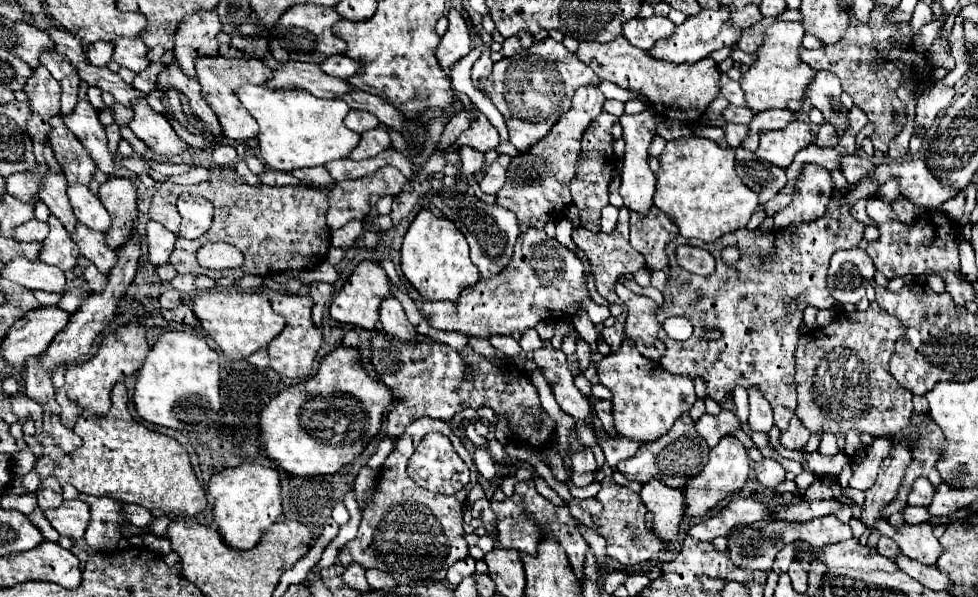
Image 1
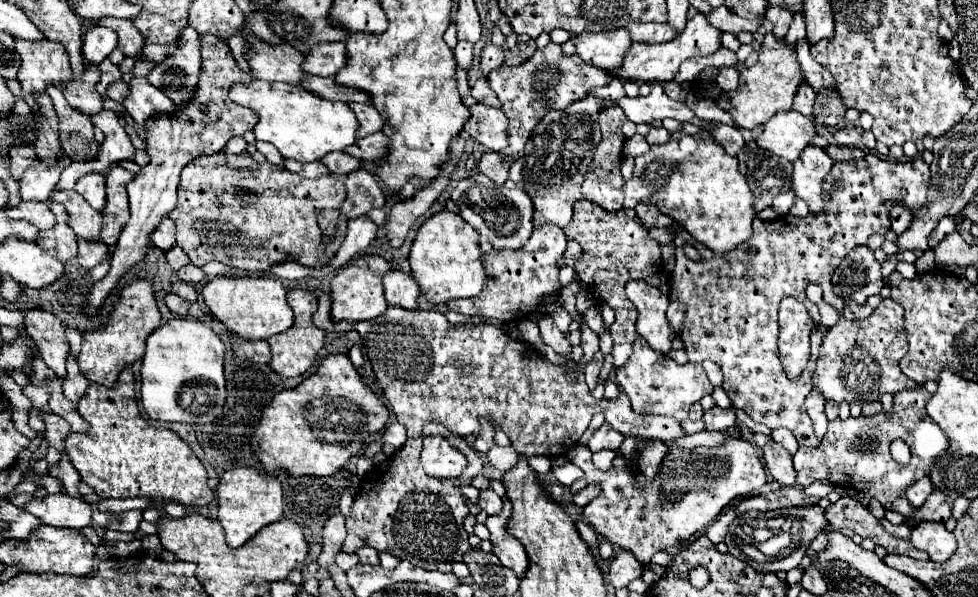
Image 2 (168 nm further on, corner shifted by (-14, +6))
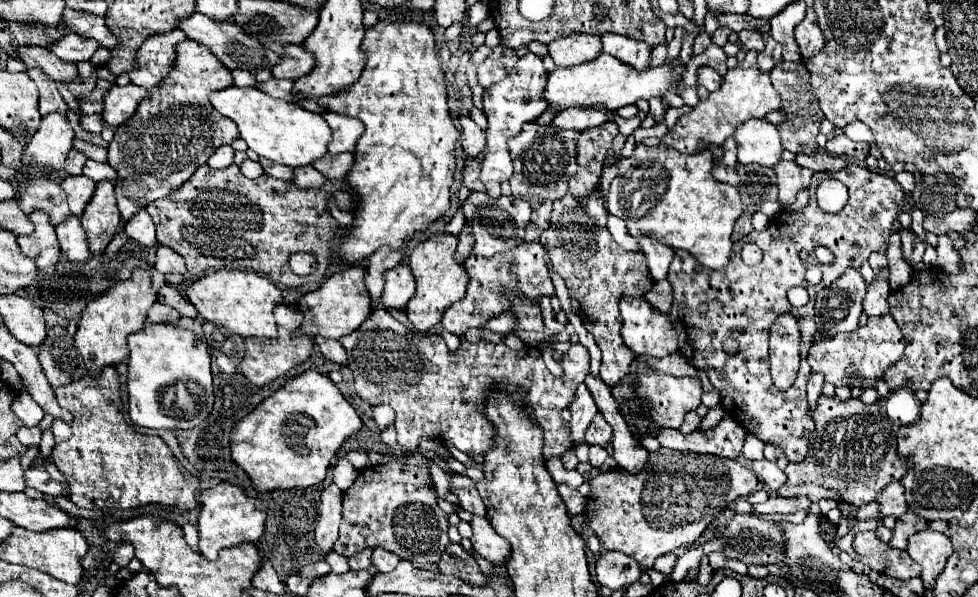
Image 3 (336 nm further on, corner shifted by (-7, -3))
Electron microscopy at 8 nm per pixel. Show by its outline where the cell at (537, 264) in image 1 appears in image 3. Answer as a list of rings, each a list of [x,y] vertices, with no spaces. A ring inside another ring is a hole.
[[[521,243],[515,249],[511,249],[509,253],[503,255],[493,255],[493,257],[475,257],[471,255],[465,261],[465,269],[469,275],[469,287],[467,287],[467,295],[463,301],[457,301],[455,305],[451,305],[451,309],[447,309],[447,313],[443,315],[441,325],[461,337],[465,335],[465,331],[469,327],[481,327],[485,325],[489,319],[497,317],[499,313],[503,313],[507,307],[511,307],[511,301],[507,301],[505,297],[499,295],[501,289],[505,291],[521,291],[525,297],[529,299],[539,299],[543,295],[553,295],[553,283],[549,277],[549,269],[545,265],[545,253],[547,249],[541,243]]]

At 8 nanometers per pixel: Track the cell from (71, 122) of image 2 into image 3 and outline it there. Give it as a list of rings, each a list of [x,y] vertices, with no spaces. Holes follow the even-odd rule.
[[[29,69],[27,73],[37,83],[37,89],[39,89],[39,113],[47,115],[47,113],[57,111],[57,113],[65,115],[67,103],[63,101],[61,93],[53,85],[53,81],[49,81],[49,77],[45,77],[45,73],[41,73],[41,69]]]

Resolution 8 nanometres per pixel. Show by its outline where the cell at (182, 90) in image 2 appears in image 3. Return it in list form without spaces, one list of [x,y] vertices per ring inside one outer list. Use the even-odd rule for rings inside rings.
[[[181,29],[147,37],[141,49],[137,51],[137,69],[129,71],[131,83],[143,85],[147,91],[151,91],[161,79],[171,73],[175,63],[175,47],[179,41],[185,39],[187,35]]]

